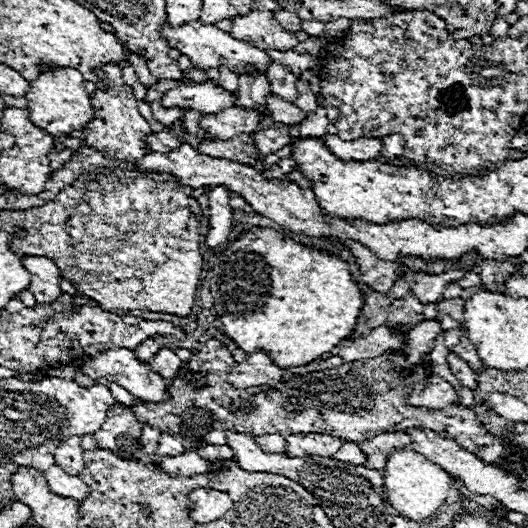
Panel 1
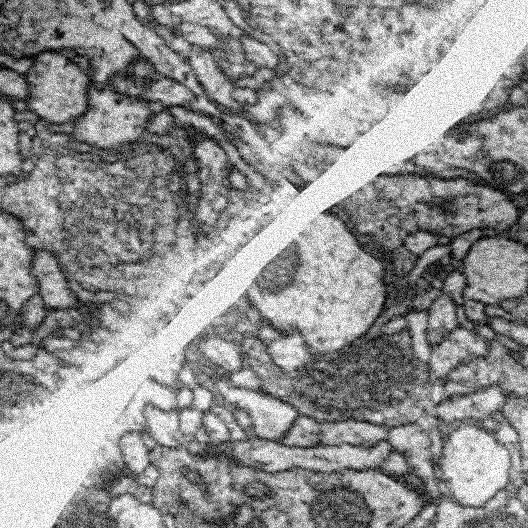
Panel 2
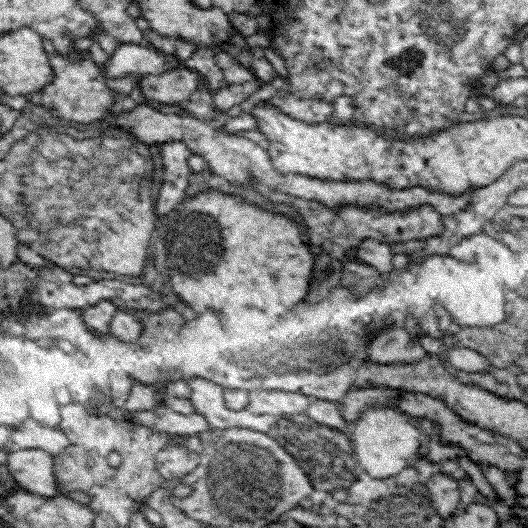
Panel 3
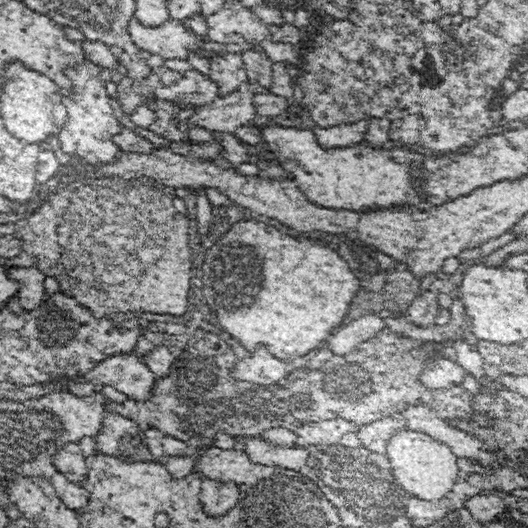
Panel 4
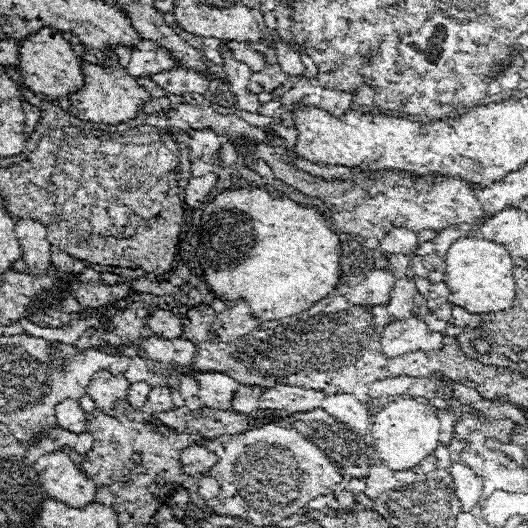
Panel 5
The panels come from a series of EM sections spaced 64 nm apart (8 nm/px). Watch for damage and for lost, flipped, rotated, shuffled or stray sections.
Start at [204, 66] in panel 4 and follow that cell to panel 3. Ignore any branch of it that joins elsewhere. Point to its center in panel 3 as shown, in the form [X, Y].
[184, 49]

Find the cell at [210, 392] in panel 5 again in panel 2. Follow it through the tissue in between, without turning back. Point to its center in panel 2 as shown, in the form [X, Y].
[271, 418]

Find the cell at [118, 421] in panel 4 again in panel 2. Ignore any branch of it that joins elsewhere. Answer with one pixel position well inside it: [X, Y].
[163, 427]

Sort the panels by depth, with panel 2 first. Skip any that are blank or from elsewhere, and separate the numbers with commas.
2, 5, 3, 1, 4

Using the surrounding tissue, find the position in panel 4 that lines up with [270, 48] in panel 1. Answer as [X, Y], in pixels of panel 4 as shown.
[243, 42]

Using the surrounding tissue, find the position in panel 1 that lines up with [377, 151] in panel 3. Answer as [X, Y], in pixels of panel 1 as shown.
[424, 190]

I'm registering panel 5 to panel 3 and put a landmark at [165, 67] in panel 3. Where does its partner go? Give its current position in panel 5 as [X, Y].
[188, 60]

